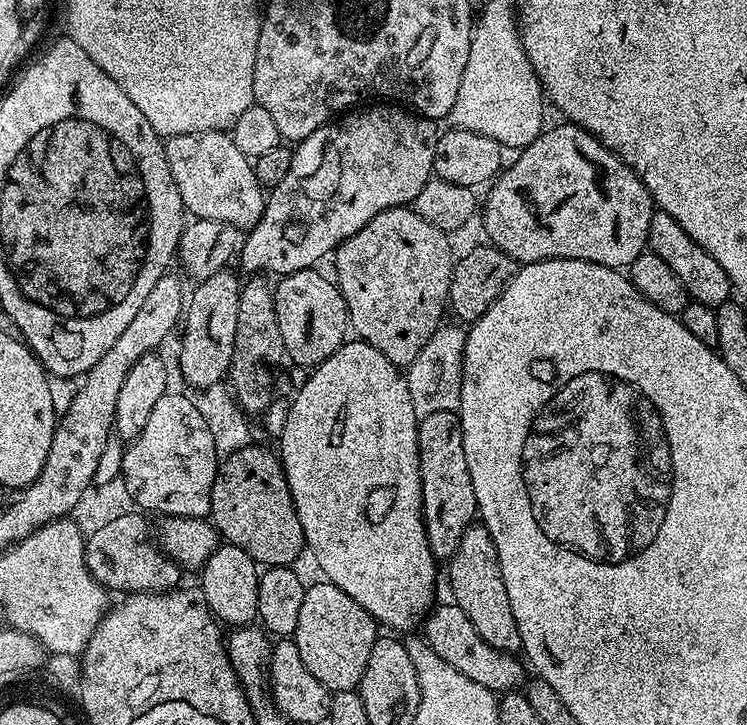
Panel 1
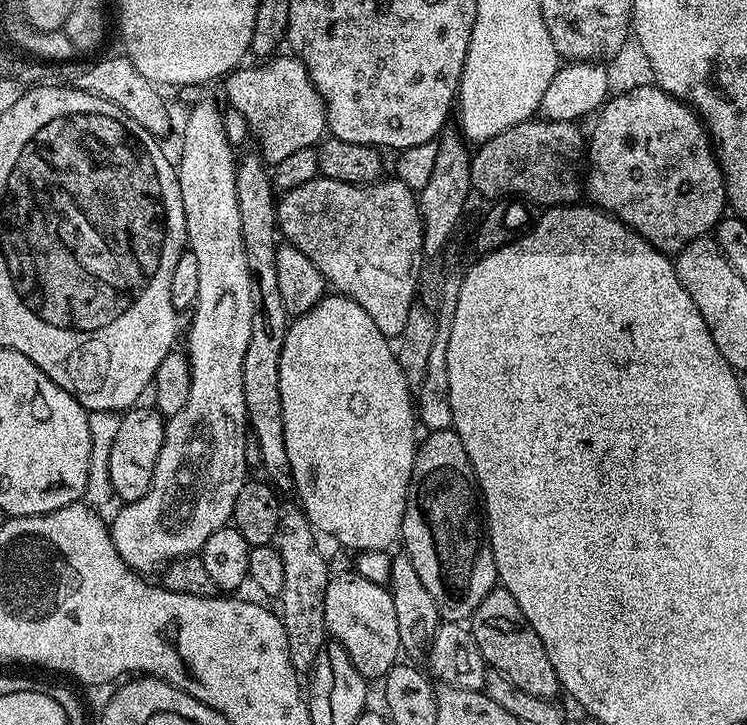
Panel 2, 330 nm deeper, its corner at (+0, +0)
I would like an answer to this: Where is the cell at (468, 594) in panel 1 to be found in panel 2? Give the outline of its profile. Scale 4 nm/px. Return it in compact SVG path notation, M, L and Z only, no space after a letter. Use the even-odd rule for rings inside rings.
M503 586L493 588L472 611L470 631L484 663L510 678L518 690L526 690L526 694L534 694L534 698L547 700L556 700L561 695L558 674L554 674L554 666L550 666L550 658L546 658L546 646L542 646L542 638L538 638L534 626L530 626L522 610L518 610L518 602L514 602Z

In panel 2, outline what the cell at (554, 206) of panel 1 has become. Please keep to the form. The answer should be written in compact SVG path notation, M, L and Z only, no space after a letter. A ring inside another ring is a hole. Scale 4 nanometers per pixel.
M651 82L628 93L613 95L599 109L595 120L586 144L590 157L586 168L586 196L595 207L621 220L659 252L669 254L681 252L691 240L707 236L715 229L726 212L724 172L704 121L688 105Z

